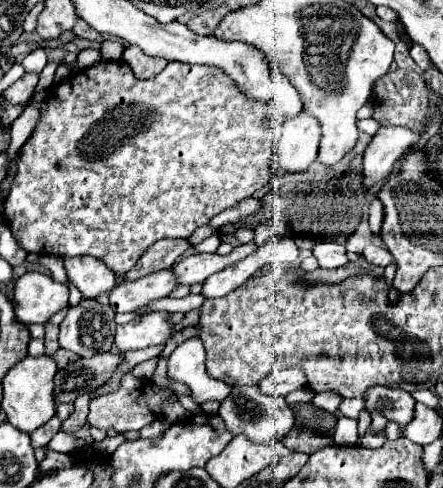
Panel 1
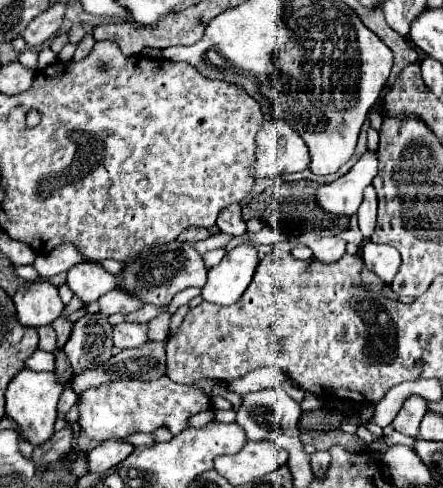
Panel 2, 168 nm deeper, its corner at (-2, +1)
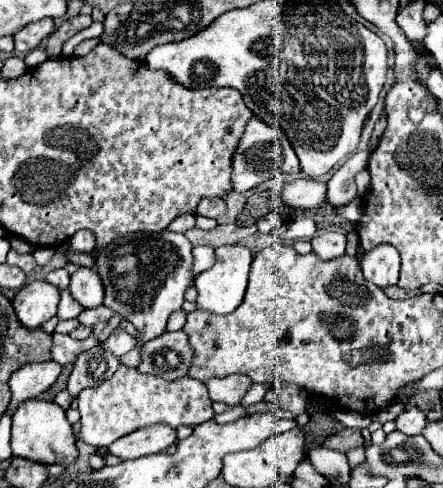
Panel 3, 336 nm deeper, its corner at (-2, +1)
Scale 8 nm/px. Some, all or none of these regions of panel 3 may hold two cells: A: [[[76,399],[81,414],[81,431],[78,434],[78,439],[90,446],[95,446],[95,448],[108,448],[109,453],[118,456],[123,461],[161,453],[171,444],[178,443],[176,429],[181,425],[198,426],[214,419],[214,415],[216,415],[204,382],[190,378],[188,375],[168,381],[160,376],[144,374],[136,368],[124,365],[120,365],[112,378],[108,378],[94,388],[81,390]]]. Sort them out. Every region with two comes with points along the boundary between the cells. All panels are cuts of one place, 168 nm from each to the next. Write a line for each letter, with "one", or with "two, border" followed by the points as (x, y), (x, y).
A: two, border (176, 428), (164, 422), (151, 423), (119, 437), (108, 447)

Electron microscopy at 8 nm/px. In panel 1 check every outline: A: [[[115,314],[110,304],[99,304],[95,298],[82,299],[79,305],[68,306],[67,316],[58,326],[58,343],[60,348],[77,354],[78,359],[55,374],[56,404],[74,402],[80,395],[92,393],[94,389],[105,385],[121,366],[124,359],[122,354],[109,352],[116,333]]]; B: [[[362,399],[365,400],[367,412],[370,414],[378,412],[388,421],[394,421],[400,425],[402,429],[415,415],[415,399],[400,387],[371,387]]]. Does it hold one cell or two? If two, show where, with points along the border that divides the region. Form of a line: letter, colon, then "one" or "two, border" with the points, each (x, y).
A: two, border (108, 352), (93, 355), (78, 358)
B: one

